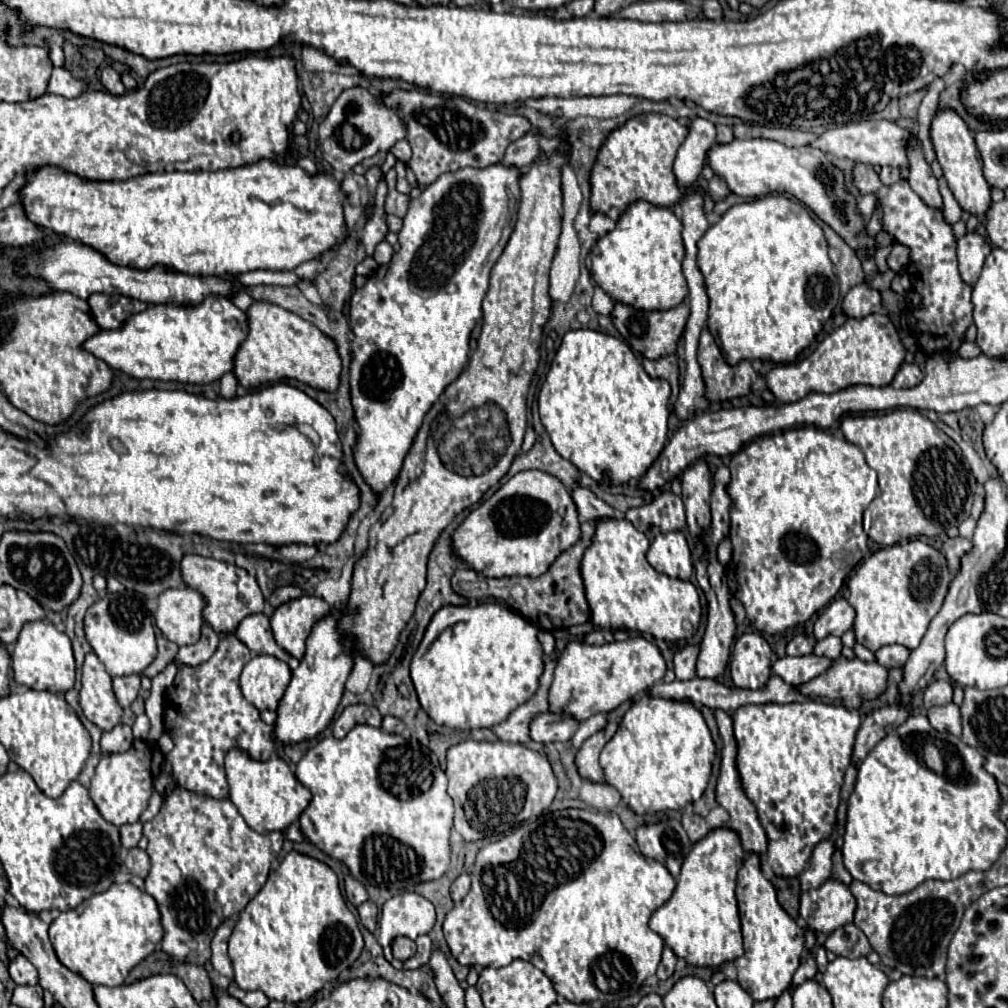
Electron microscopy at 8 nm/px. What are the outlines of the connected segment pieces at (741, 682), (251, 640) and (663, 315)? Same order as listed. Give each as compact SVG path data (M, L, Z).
M759 633L741 635L733 647L733 659L729 663L729 671L731 671L731 679L733 679L735 687L739 687L739 689L757 691L757 689L765 687L765 683L771 677L771 647L769 647L769 643Z
M253 613L253 615L247 615L235 629L235 637L239 641L243 641L255 655L273 655L281 661L289 661L291 655L287 651L283 651L275 637L273 637L273 631L271 631L271 625L269 625L269 617L265 613Z
M615 303L613 315L611 315L611 319L613 319L617 331L621 333L621 337L629 343L631 349L641 353L645 359L659 359L661 355L675 353L677 341L683 333L687 317L689 317L689 307L685 303L681 303L673 309L667 309L667 311L637 311L635 307Z

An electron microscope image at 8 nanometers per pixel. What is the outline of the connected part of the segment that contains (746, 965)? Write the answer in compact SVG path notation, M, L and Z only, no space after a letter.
M749 853L743 861L743 867L739 869L737 903L745 947L745 955L734 961L737 983L755 1001L779 997L789 987L793 973L801 963L801 955L805 951L805 937L803 929L799 929L797 923L779 905L771 881L761 871L761 857L757 853Z

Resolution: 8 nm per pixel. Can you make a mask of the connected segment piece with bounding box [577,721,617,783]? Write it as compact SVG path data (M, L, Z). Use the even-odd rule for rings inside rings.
M609 721L605 729L597 731L597 735L591 735L581 745L581 749L577 753L577 769L579 769L581 777L595 781L595 783L603 781L603 769L599 765L599 753L605 747L605 743L615 735L615 731L617 731L617 723Z

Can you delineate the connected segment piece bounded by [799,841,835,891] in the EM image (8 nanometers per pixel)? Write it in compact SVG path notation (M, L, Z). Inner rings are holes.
M821 841L815 851L813 857L809 861L809 867L801 873L801 891L809 891L819 887L821 883L825 883L831 877L831 857L833 857L833 841Z

